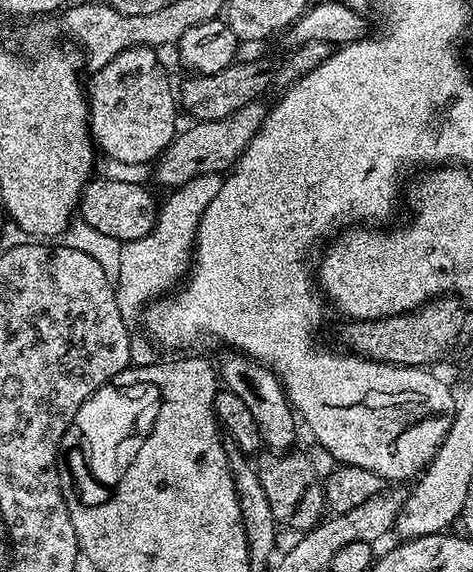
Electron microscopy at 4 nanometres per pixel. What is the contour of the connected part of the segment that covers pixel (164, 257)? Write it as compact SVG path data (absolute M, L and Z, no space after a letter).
M176 188L168 195L171 196L164 203L162 201L158 208L158 219L150 233L139 240L123 244L121 249L119 277L114 284L115 300L122 319L129 325L134 324L138 313L139 316L141 313L141 307L139 311L139 279L147 282L143 299L144 304L150 305L160 297L166 296L188 274L193 262L193 248L195 235L199 232L199 222L205 209L209 209L209 201L212 197L203 191L187 194L182 188Z

